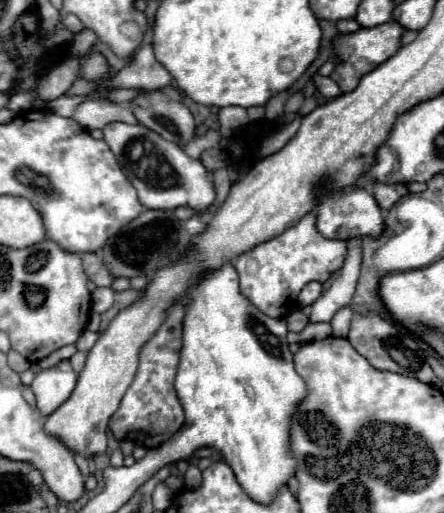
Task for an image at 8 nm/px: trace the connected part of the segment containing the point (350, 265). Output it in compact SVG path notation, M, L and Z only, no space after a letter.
M348 240L348 256L344 266L324 284L322 296L312 304L310 322L330 322L334 314L352 302L352 294L360 276L362 240Z

